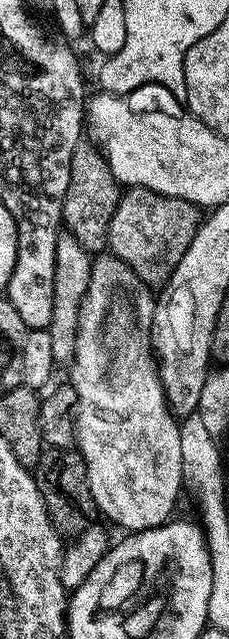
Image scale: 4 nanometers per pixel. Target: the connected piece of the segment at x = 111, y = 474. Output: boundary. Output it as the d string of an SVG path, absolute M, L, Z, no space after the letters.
M105 251L93 257L93 270L91 271L91 283L87 287L87 295L81 304L79 313L79 331L75 343L75 355L68 370L68 380L75 387L77 396L77 439L75 448L80 453L87 467L87 479L91 487L91 495L97 504L96 512L102 513L106 517L106 522L114 521L119 528L125 529L129 533L141 533L145 529L157 529L164 525L166 521L174 516L173 508L177 505L177 496L183 489L185 481L182 444L180 442L180 424L178 418L174 417L169 401L165 398L165 384L161 382L161 371L159 362L153 351L153 316L156 313L157 302L155 293L150 286L145 284L145 280L139 276L127 263L123 263L112 253Z

